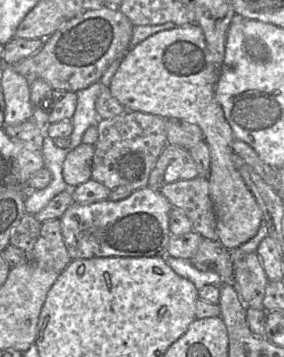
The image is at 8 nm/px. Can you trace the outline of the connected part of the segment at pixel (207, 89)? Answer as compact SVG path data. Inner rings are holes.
M194 23L158 32L129 50L108 88L128 111L184 120L201 128L211 156L208 181L218 241L234 251L257 234L262 213L233 161L235 137L216 101L215 86L216 68L204 33Z

